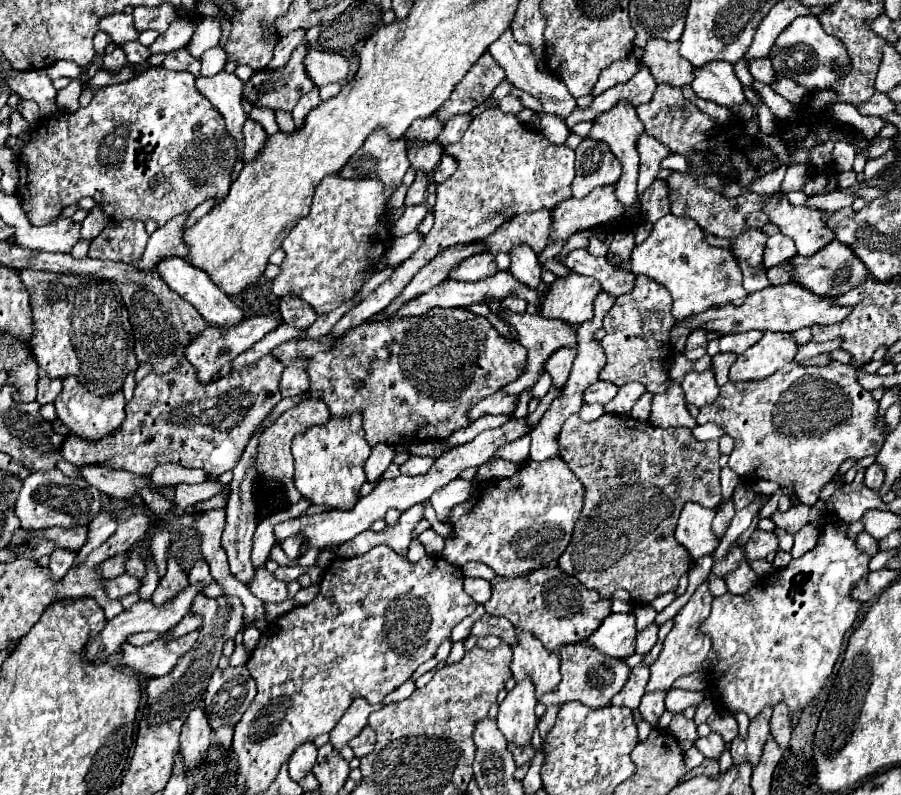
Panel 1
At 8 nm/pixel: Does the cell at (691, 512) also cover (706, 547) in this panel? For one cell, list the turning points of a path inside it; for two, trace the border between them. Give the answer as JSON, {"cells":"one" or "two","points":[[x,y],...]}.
{"cells":"one","points":[[701,545]]}

